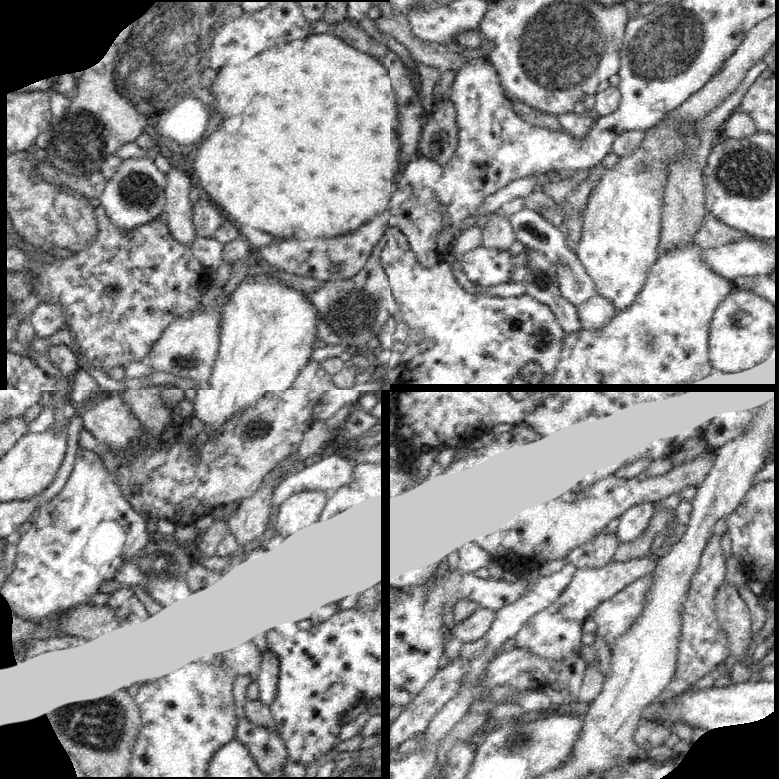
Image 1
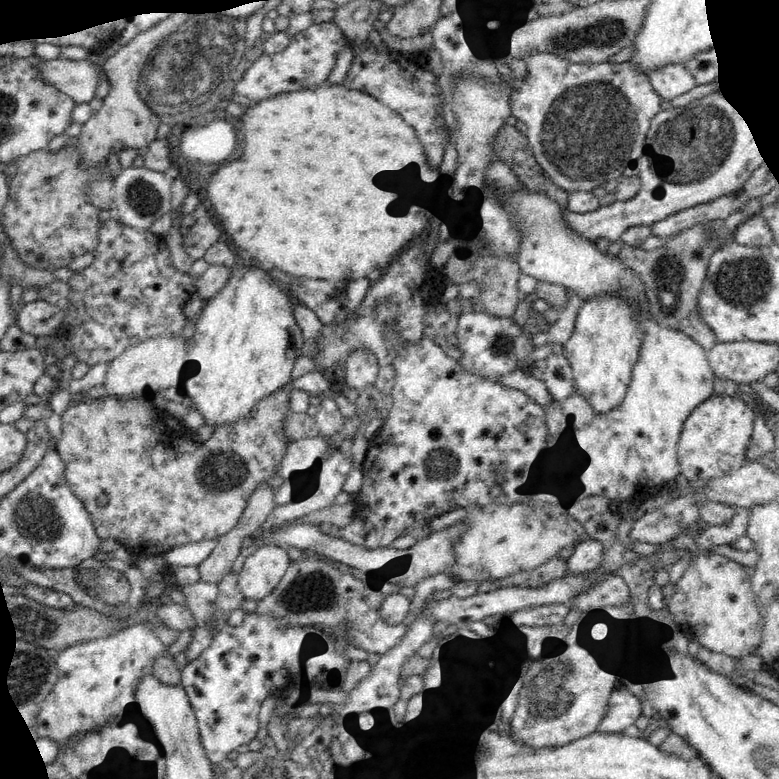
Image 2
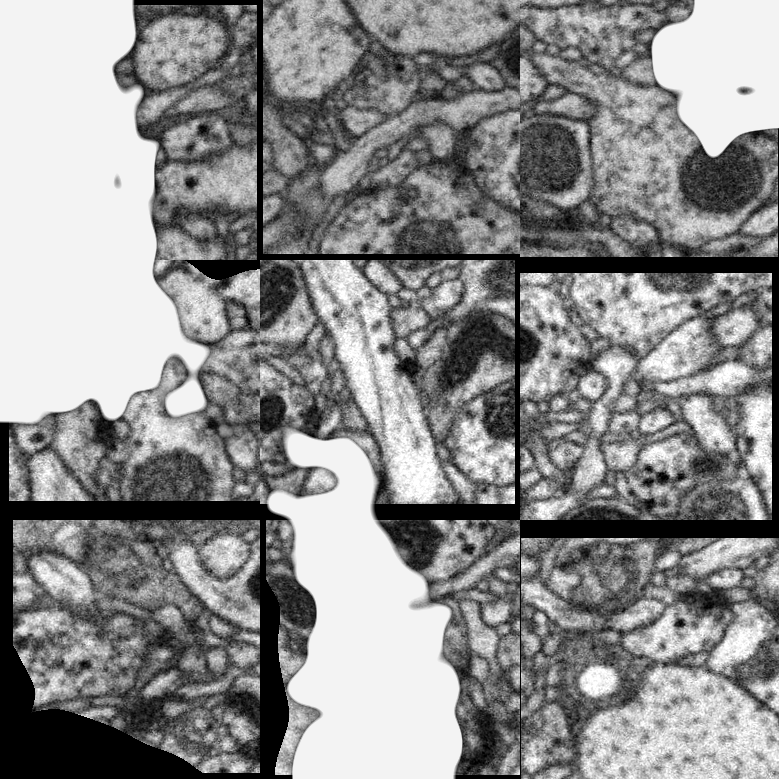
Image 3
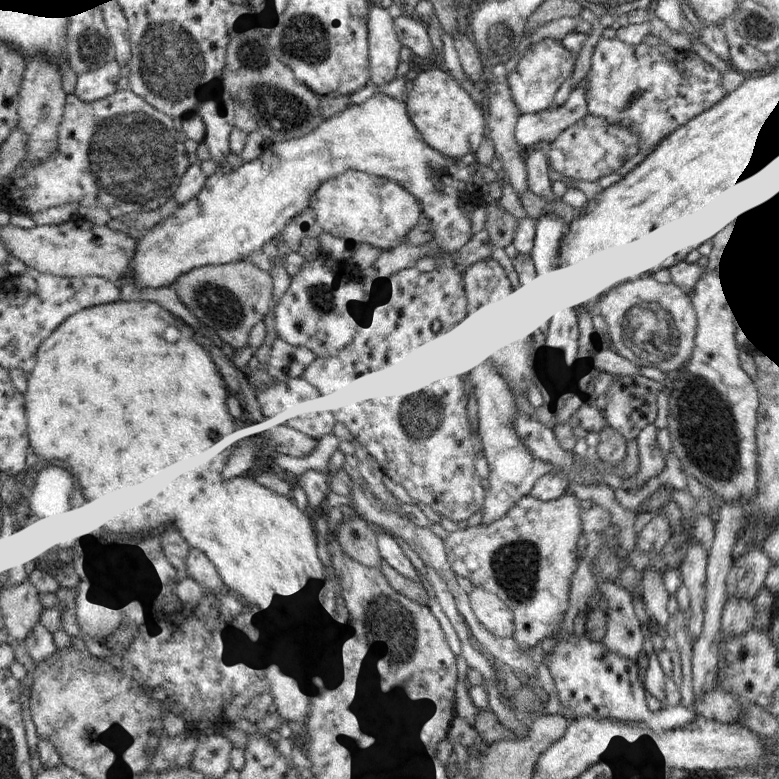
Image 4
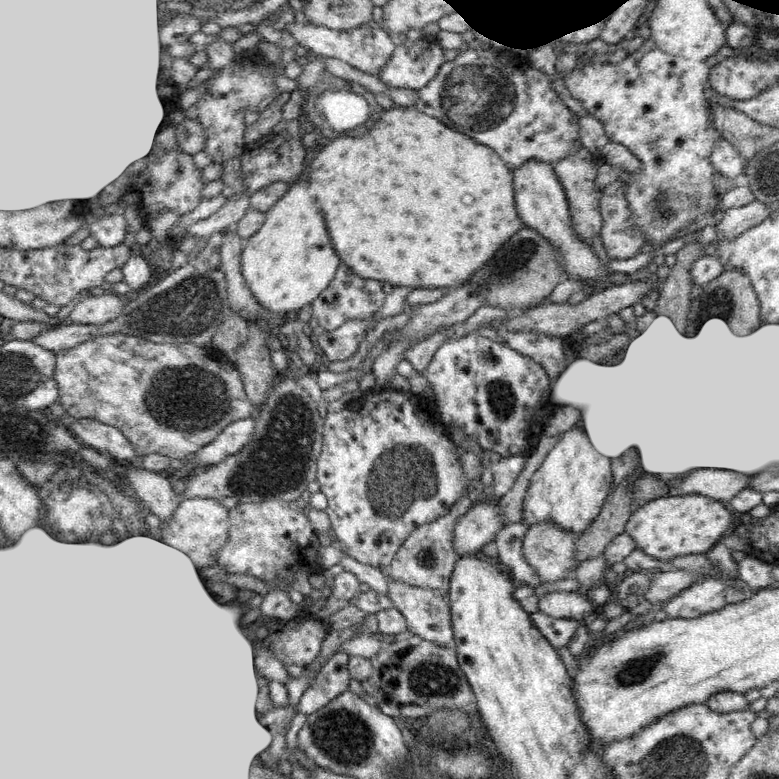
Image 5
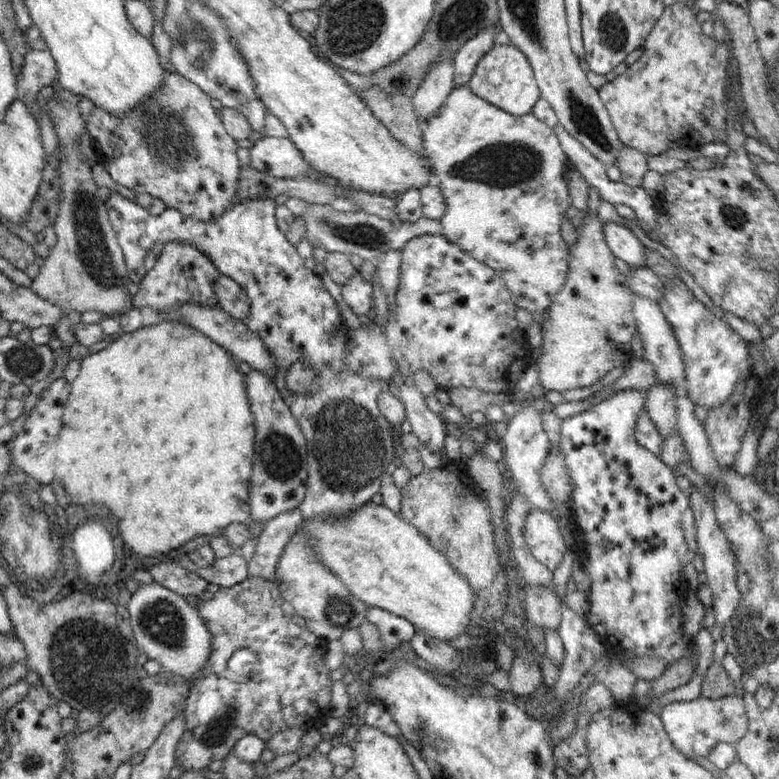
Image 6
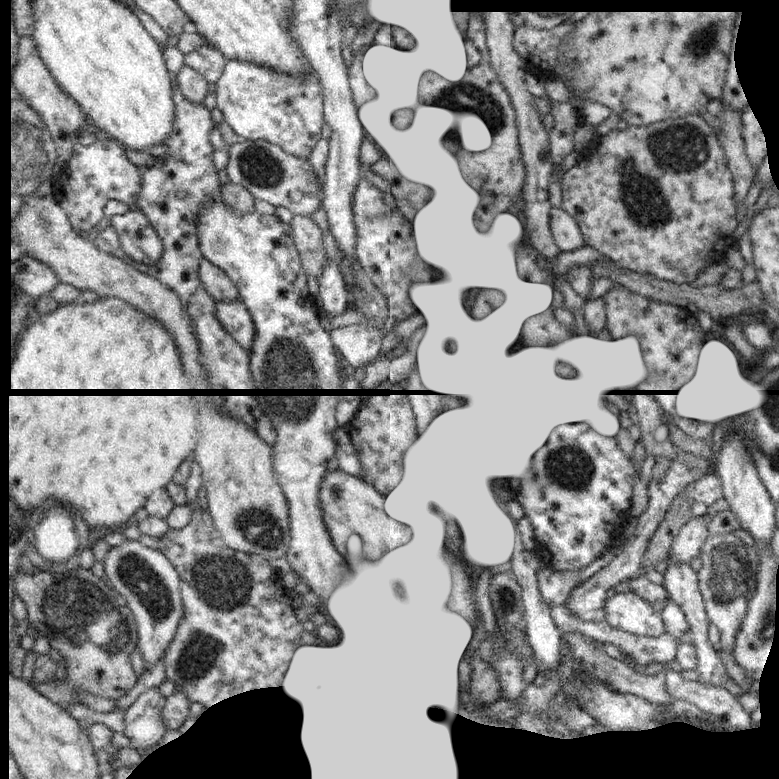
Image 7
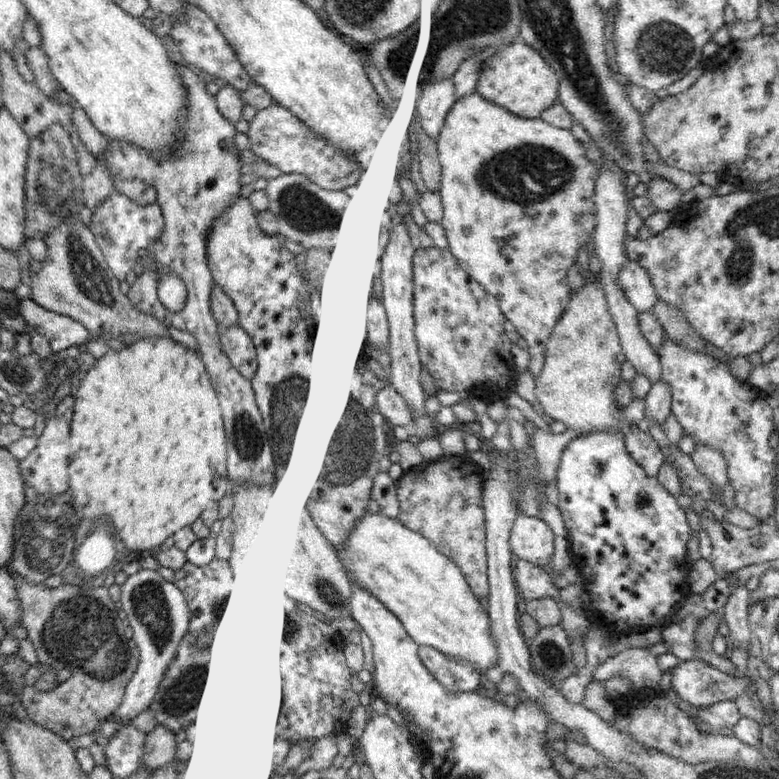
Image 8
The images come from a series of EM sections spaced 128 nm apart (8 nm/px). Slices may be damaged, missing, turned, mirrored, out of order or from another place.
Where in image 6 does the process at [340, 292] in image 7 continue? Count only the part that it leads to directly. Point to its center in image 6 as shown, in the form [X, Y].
[358, 292]

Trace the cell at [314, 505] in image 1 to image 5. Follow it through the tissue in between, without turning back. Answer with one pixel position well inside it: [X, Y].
[199, 526]

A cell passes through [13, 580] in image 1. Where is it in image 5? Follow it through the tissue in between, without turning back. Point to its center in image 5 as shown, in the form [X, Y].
[14, 373]

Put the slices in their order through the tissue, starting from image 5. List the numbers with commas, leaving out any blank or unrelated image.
5, 3, 4, 2, 1, 6, 8, 7

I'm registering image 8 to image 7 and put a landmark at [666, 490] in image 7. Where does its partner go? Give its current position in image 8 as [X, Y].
[727, 565]

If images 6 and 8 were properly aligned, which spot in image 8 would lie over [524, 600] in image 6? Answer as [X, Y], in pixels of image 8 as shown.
[517, 600]

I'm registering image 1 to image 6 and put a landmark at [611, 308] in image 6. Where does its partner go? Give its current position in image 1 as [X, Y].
[558, 543]

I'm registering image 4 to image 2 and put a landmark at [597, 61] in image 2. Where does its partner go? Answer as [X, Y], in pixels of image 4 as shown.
[69, 135]

